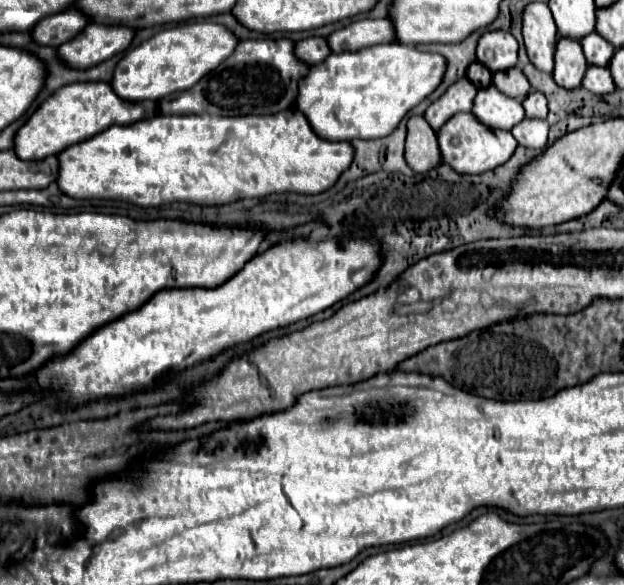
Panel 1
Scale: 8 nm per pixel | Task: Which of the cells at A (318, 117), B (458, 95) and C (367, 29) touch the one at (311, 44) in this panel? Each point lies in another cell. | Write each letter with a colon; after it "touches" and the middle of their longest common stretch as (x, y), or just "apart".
A: touches (322, 61)
B: apart
C: touches (329, 45)

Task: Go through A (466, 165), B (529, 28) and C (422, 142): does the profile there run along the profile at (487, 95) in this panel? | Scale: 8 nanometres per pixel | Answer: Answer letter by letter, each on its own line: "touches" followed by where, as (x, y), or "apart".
A: touches (486, 125)
B: apart
C: apart

